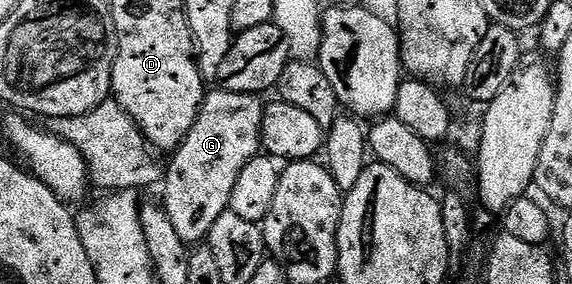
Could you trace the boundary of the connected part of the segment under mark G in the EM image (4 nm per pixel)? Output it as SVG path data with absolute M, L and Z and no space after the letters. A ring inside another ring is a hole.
M215 88L212 94L210 91L204 97L193 128L189 128L178 150L170 155L171 163L165 166L165 173L161 178L161 187L163 186L161 205L166 210L169 220L173 220L173 228L177 228L177 236L181 236L183 242L202 243L213 228L213 224L217 224L217 216L221 216L229 209L233 184L237 184L241 168L245 168L245 164L249 164L249 160L253 160L260 153L264 109L264 99L257 94L238 94Z

